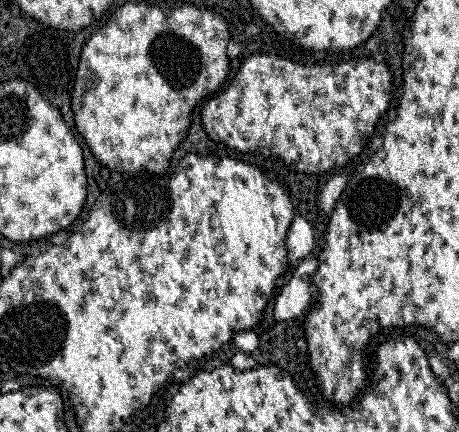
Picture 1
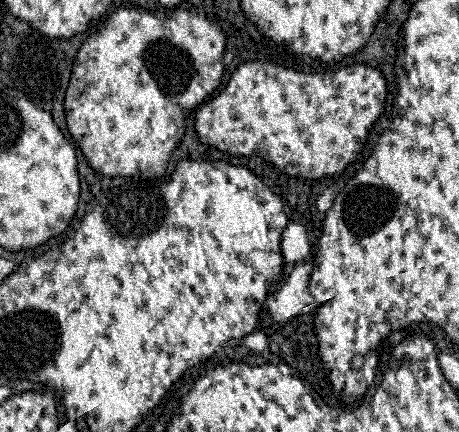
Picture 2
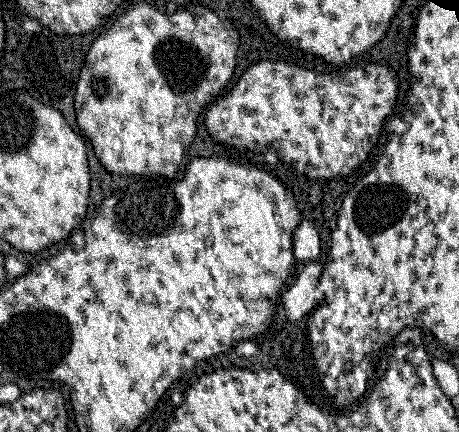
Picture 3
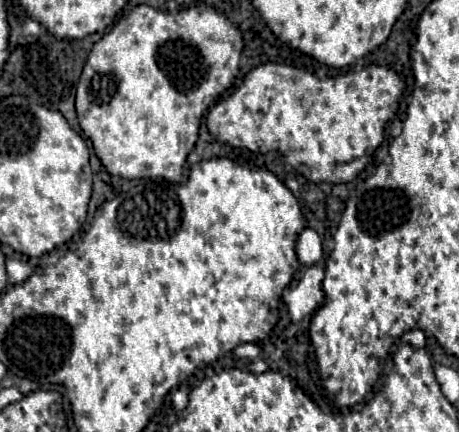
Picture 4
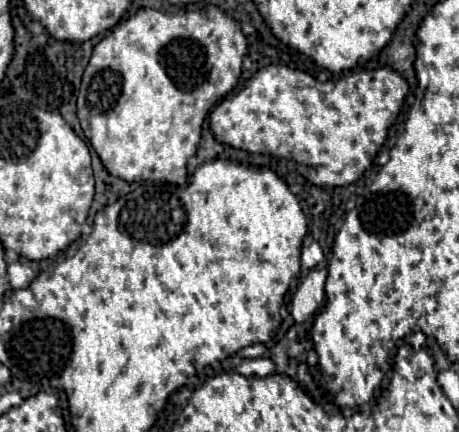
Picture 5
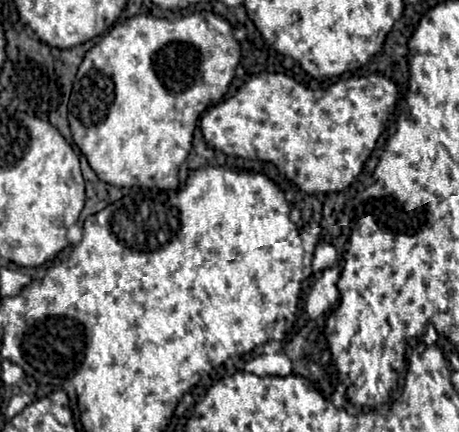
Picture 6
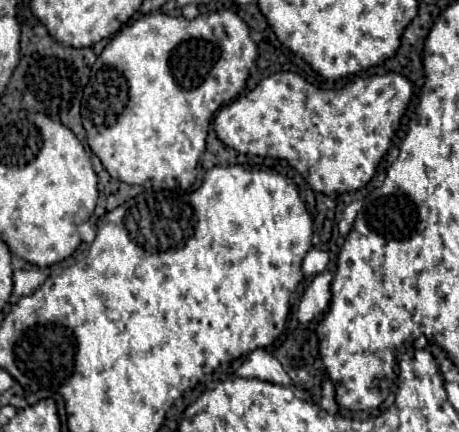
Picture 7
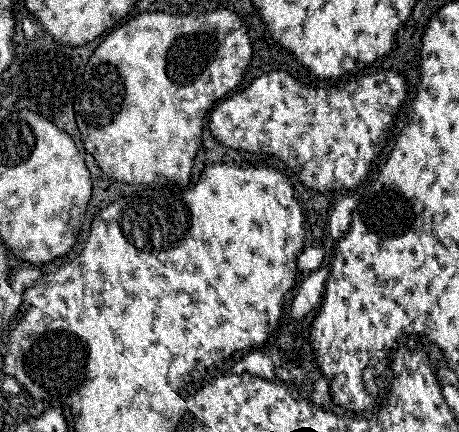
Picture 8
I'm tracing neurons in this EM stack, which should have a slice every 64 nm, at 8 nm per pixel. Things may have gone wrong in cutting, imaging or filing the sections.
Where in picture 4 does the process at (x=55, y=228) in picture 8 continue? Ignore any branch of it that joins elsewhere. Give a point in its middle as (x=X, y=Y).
(x=22, y=173)

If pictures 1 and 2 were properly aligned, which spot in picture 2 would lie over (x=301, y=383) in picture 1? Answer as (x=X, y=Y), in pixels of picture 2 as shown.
(x=310, y=379)

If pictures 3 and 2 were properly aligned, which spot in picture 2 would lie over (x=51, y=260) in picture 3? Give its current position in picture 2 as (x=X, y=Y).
(x=42, y=264)

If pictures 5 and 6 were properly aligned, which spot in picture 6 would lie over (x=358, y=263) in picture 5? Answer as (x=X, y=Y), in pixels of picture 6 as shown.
(x=370, y=259)

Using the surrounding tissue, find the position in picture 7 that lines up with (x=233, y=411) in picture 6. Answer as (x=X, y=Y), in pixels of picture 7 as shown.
(x=221, y=415)

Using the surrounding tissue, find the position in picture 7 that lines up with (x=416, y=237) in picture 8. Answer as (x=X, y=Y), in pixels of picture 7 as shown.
(x=424, y=242)

